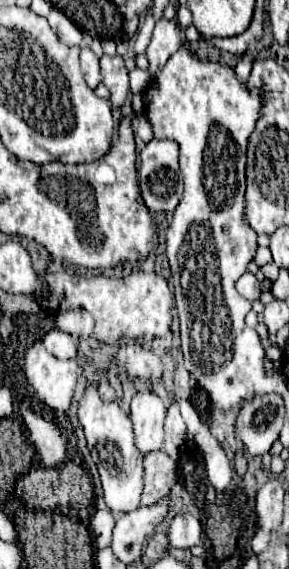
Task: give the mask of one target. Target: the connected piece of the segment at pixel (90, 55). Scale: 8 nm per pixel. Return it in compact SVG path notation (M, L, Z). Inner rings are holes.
M82 48L82 60L84 60L84 72L88 72L88 86L90 88L96 88L96 84L98 84L98 70L96 70L96 54L90 50L90 48ZM90 78L92 78L92 82L90 82Z

